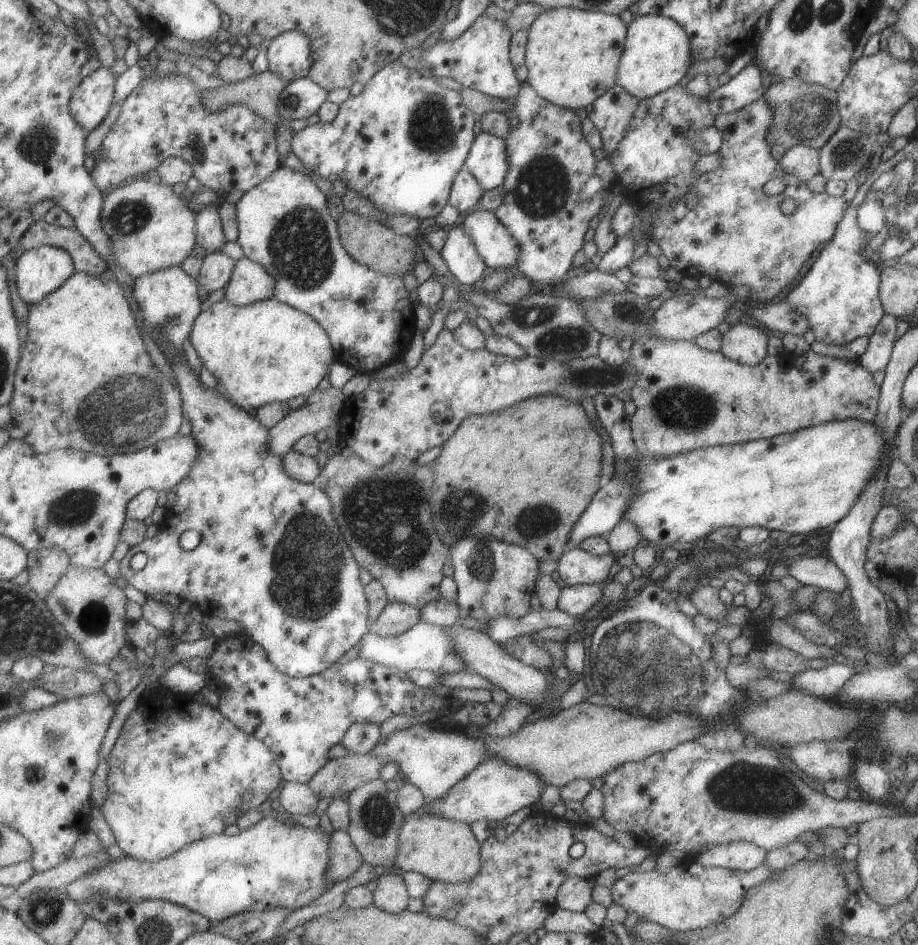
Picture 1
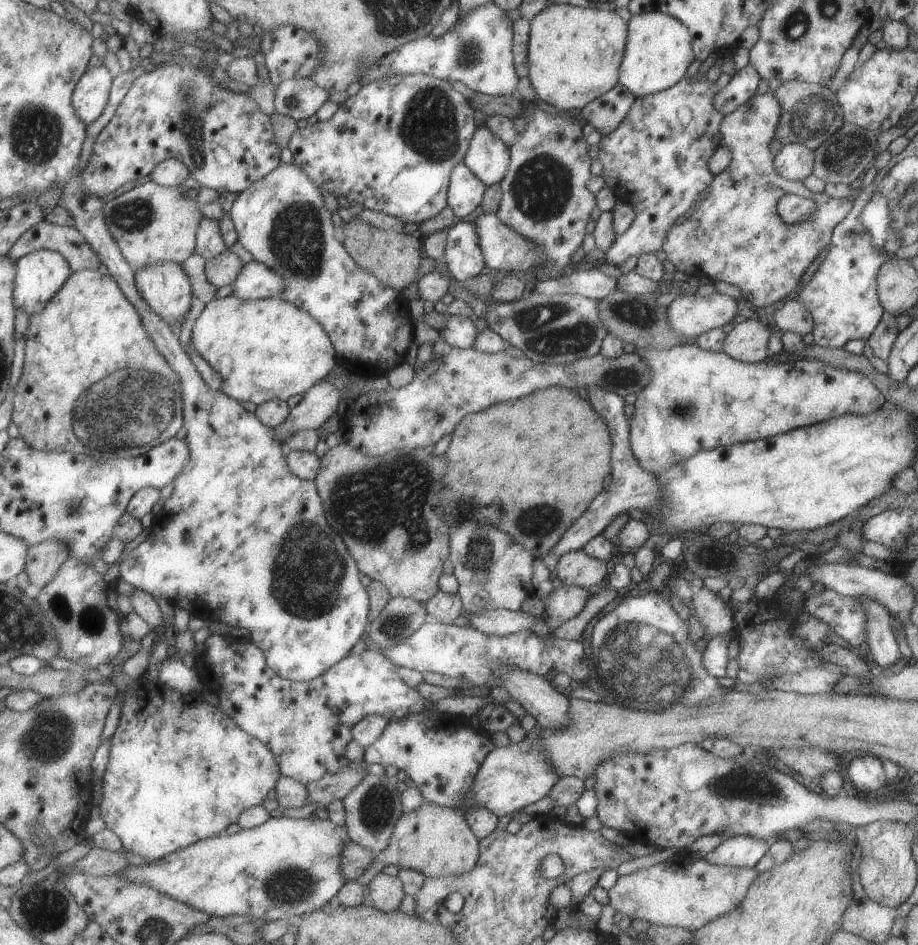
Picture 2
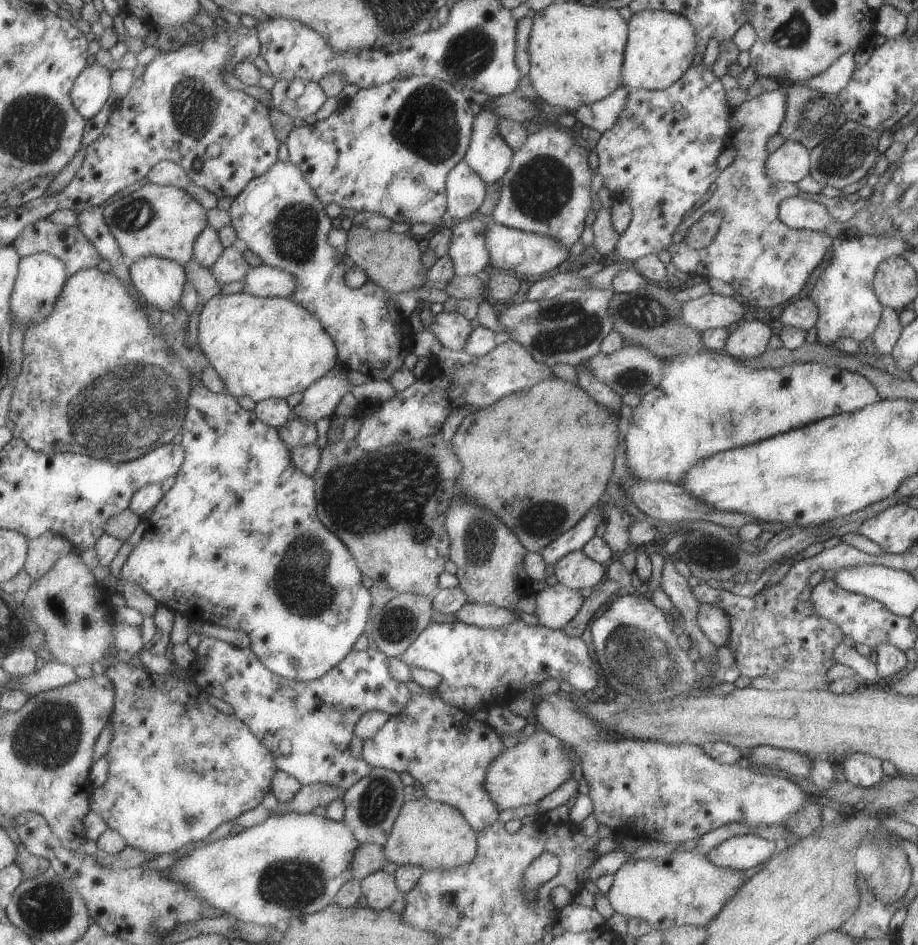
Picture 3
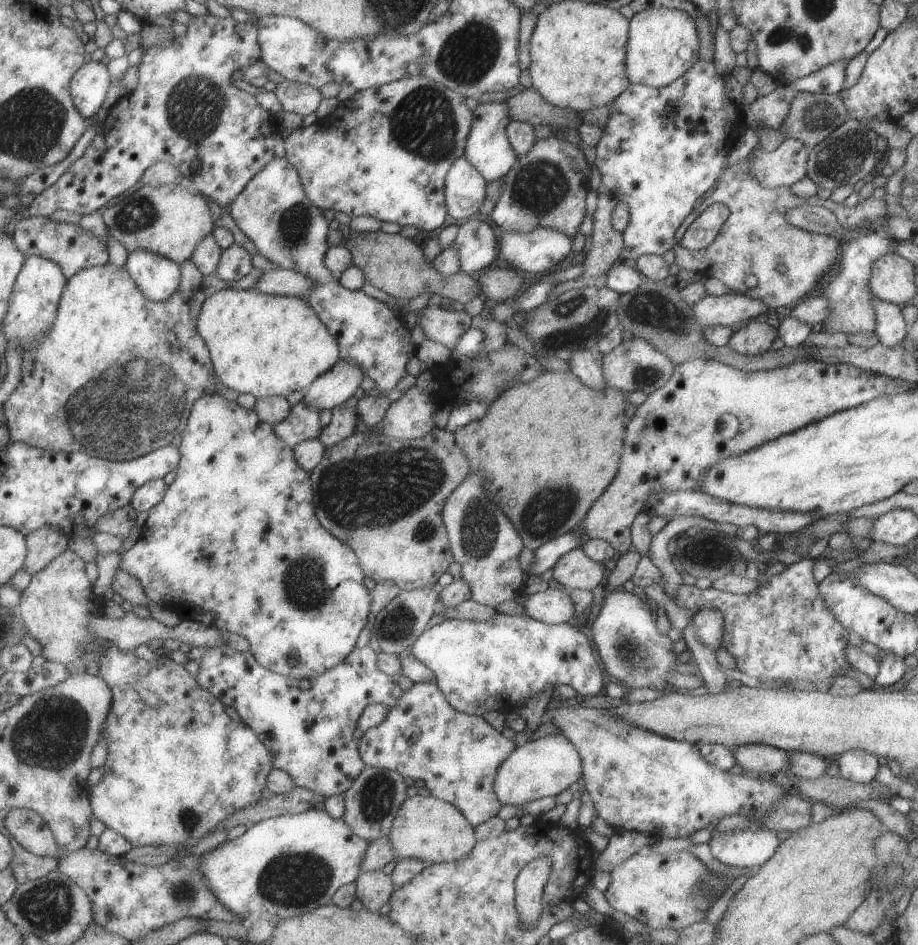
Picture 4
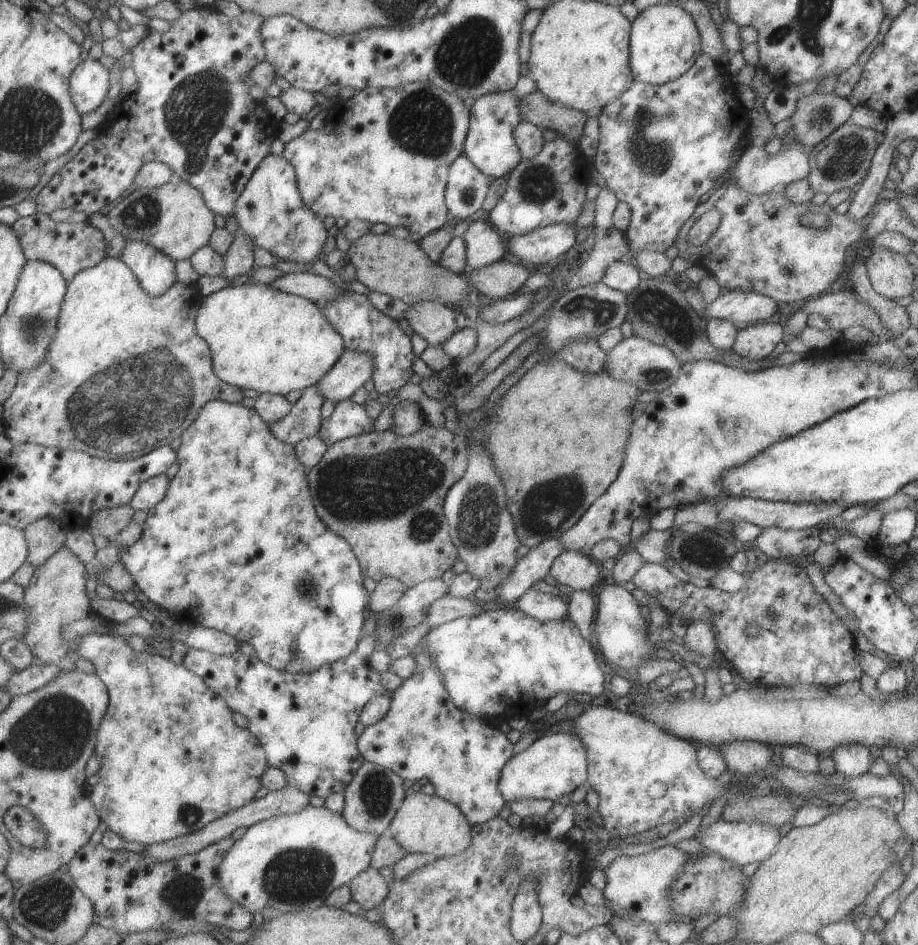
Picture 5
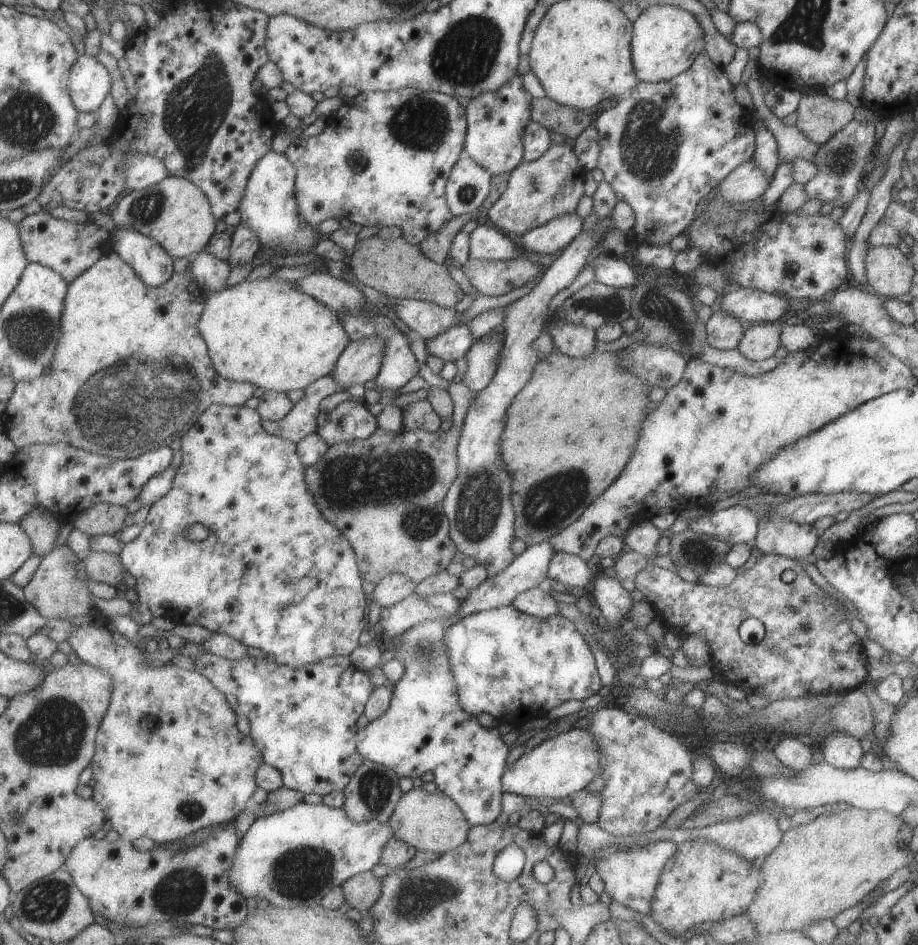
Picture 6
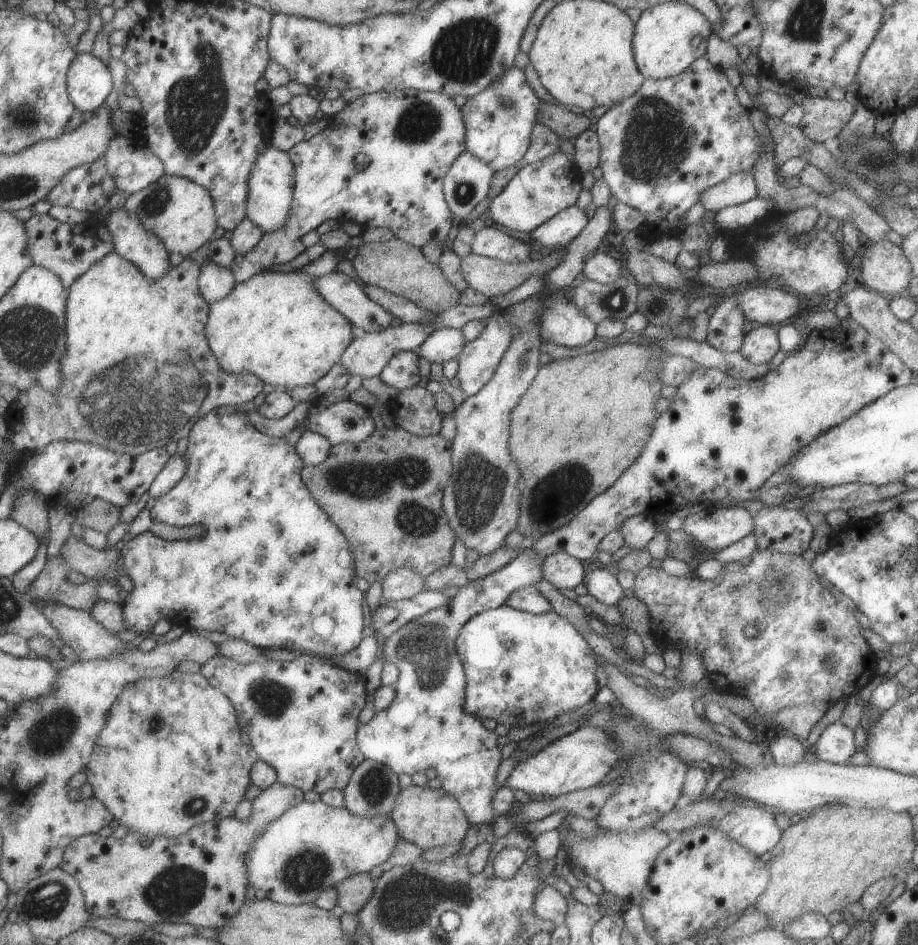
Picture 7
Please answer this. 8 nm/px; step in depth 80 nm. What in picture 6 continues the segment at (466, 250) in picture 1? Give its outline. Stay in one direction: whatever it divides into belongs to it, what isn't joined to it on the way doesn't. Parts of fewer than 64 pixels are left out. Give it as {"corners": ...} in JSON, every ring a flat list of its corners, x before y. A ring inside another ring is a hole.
{"corners":[[477,224,468,233,468,257,473,260,505,261,524,256,515,238,501,234,496,227]]}

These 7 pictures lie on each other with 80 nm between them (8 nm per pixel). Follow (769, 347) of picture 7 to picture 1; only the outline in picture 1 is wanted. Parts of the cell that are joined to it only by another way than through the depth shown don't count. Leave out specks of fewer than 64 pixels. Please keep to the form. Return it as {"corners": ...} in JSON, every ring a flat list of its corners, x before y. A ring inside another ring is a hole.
{"corners":[[737,323,721,336,720,352,733,362,756,365,766,356,767,340,759,328]]}

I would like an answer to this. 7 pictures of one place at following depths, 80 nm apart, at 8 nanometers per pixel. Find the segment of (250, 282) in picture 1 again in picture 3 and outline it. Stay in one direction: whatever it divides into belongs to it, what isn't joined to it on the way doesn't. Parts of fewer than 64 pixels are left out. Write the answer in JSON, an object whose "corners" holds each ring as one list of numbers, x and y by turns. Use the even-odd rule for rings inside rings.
{"corners":[[265,264,253,266,247,277,243,278,243,282,245,292,257,297,288,298,299,288,299,282,293,274]]}

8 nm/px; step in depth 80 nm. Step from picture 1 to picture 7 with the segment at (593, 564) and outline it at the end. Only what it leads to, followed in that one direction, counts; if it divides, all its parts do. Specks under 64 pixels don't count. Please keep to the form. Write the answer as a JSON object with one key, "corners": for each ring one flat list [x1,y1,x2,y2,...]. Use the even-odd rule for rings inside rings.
{"corners":[[556,553,543,559,541,566,543,579,559,590,575,589,578,584,583,582,586,571,583,561,576,560,569,554]]}

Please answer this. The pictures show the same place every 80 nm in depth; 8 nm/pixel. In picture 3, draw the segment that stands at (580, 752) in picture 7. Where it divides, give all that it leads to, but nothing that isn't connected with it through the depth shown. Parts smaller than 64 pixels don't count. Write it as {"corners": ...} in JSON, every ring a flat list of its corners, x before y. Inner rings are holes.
{"corners":[[535,725,526,731,526,735,513,748,503,748,495,758,491,758,485,770,483,790,487,792,487,798,491,798,498,811,513,810,545,799,559,784,572,778,571,770,573,762,567,754,565,744]]}

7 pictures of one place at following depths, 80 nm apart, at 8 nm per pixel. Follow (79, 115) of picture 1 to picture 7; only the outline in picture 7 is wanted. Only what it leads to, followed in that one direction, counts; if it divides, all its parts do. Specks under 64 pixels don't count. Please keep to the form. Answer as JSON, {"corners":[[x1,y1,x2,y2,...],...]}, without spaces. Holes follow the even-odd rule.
{"corners":[[78,53,70,69,68,86,77,109,87,113,105,105,115,84,109,66,101,58,95,54]]}

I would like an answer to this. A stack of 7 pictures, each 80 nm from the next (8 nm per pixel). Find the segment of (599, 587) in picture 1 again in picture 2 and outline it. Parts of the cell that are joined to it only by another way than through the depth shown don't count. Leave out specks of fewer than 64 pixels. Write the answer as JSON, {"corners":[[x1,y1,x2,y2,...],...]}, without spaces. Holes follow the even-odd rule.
{"corners":[[561,586,561,588,553,589,553,592,543,598,544,610,542,616,547,616,547,626,549,630,561,626,563,622,567,622,574,618,587,604,591,596,587,588,579,588,579,586]]}

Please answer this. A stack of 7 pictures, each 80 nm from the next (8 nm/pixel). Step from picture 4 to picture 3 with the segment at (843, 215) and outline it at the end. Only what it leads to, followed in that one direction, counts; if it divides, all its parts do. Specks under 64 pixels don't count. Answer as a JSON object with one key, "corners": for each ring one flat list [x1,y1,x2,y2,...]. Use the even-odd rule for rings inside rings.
{"corners":[[849,50,839,56,827,70,823,70,823,74,808,78,800,82,800,84,805,84,805,86,809,86,813,90,819,90,823,94,838,95,839,90,846,86,854,69,853,50],[782,84,779,90,763,91,755,98,747,98,745,102,730,110,729,136,730,147,735,150,733,162,715,178,715,190,693,214,689,214,681,222,673,235,671,244,667,246,671,262,675,269,700,276,703,280,719,279,729,284,740,300,749,305,758,314,764,314,772,307,787,302,797,296,805,286,809,274,819,266,825,254,831,250,832,241,827,232,816,232,806,229,788,228,778,218,778,205,783,198,795,196,821,204,833,222,845,222,853,214,857,214,866,200,859,199,850,203,845,198,826,198,821,194,801,192,797,184,773,182,765,174,765,148,770,137,778,133,785,115,785,90],[709,210,715,210,721,216,721,224,717,234,713,236,709,246,699,250,687,248,685,238,687,230,693,222,699,222]]}

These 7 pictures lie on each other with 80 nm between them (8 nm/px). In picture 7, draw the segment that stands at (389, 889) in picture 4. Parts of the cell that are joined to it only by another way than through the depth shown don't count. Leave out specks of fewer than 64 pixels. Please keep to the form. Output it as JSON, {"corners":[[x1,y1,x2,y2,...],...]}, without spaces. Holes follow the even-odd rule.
{"corners":[[360,873,347,878,346,881,337,884,339,892,338,906,345,913,359,915,359,910,373,892,374,880,371,880,368,873]]}

